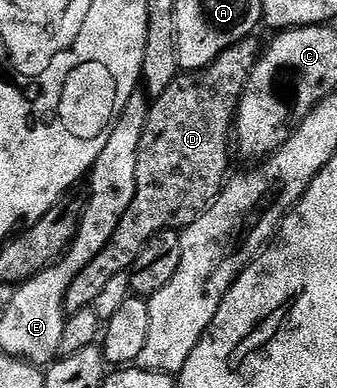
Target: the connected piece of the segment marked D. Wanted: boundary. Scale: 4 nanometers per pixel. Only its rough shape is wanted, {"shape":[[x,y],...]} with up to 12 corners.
{"shape":[[262,42],[176,75],[148,108],[138,188],[74,276],[95,307],[163,230],[183,231],[230,177],[236,109]]}

